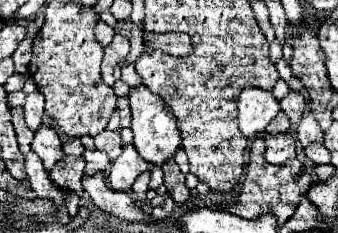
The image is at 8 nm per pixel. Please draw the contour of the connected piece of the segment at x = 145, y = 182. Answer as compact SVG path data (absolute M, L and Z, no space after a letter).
M151 171L141 173L141 177L135 181L135 185L133 185L133 195L135 195L137 199L143 199L143 197L145 197L145 193L147 193L147 189L149 189L149 179L151 179Z

